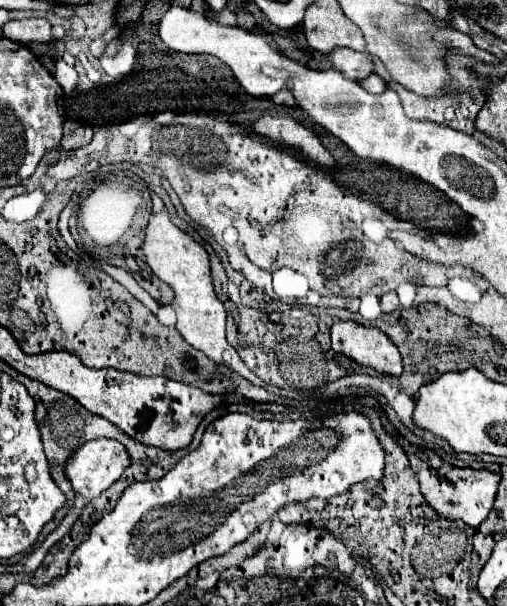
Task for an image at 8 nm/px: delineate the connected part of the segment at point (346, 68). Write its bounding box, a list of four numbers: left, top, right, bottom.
[327,48,373,80]

